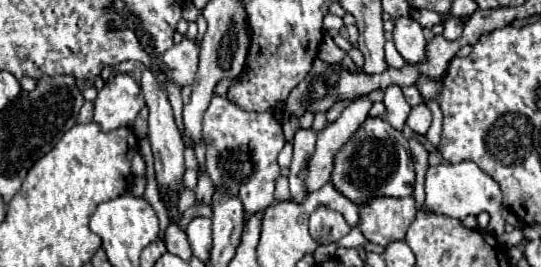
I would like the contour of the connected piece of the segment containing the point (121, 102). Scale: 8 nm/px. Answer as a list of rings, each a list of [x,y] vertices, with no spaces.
[[[126,73],[110,75],[94,101],[94,121],[104,133],[130,127],[144,105],[140,85]]]

